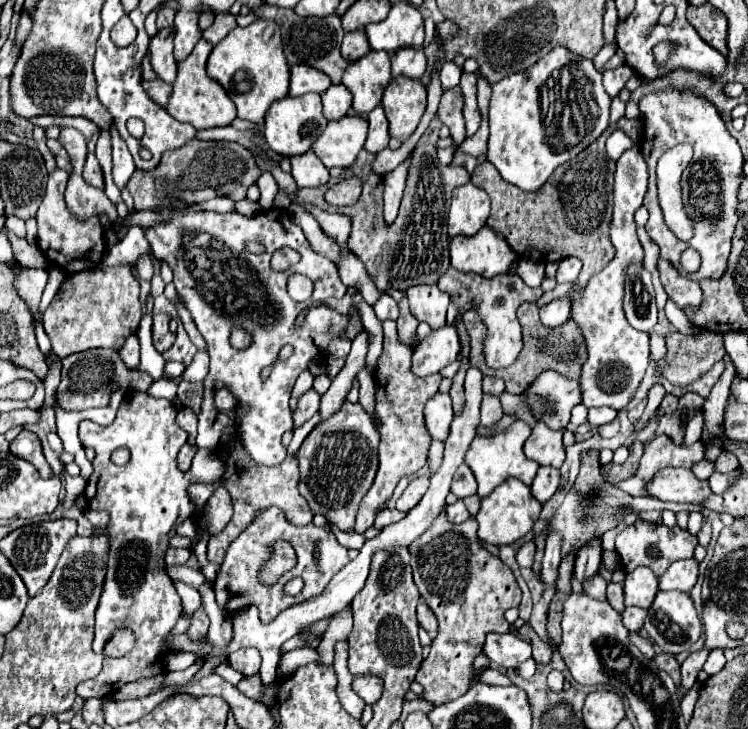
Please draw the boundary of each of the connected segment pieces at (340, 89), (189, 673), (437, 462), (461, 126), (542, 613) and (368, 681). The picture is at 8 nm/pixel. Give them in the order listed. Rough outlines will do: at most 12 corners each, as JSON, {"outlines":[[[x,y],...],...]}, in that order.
{"outlines":[[[343,84],[321,94],[323,116],[339,120],[351,108],[351,94]],[[196,663],[183,671],[166,674],[160,690],[184,685],[201,669]],[[431,440],[429,472],[439,470],[443,460],[443,440]],[[459,86],[447,90],[439,120],[451,130],[453,146],[467,138]],[[543,586],[539,602],[533,604],[529,626],[547,640],[547,608],[553,588]],[[375,674],[353,676],[351,686],[369,706],[383,694]]]}

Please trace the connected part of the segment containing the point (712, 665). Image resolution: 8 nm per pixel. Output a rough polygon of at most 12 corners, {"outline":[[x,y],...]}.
{"outline":[[723,650],[709,652],[703,670],[711,676],[725,666]]}

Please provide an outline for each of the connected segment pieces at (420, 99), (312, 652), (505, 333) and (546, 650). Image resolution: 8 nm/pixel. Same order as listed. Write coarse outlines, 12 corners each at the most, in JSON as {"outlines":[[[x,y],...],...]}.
{"outlines":[[[397,76],[381,106],[391,138],[405,142],[425,112],[427,90]],[[303,647],[281,656],[277,681],[319,658],[316,649]],[[449,268],[447,324],[475,300],[487,328],[483,358],[507,368],[521,352],[515,310],[543,290],[515,274],[485,280]],[[531,632],[533,658],[537,664],[549,664],[553,648],[549,642],[539,642]]]}

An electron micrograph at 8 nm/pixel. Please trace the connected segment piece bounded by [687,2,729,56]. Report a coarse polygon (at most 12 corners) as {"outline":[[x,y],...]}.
{"outline":[[709,2],[689,6],[687,20],[723,56],[727,20]]}

